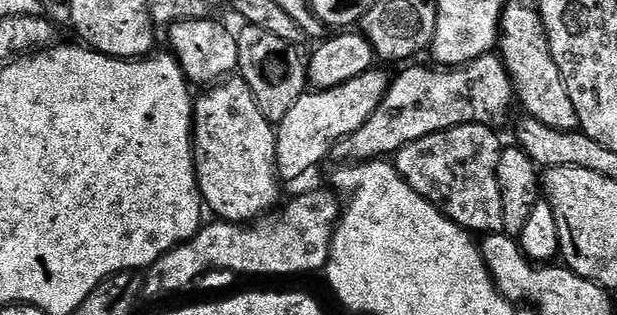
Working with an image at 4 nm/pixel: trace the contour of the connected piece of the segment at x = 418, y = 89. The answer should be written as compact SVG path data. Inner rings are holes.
M501 55L482 56L471 64L463 64L461 68L410 67L414 66L403 67L406 69L391 79L390 88L384 94L376 114L372 114L360 130L348 134L348 138L334 147L333 159L351 165L381 161L393 157L401 148L420 138L428 138L428 134L465 124L498 126L502 116L508 115L510 107L516 104L514 83L503 69Z

